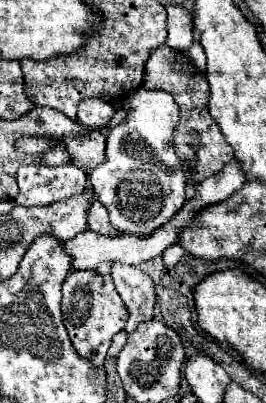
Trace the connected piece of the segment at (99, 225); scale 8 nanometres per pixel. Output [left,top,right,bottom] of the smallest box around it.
[88,199,116,235]

